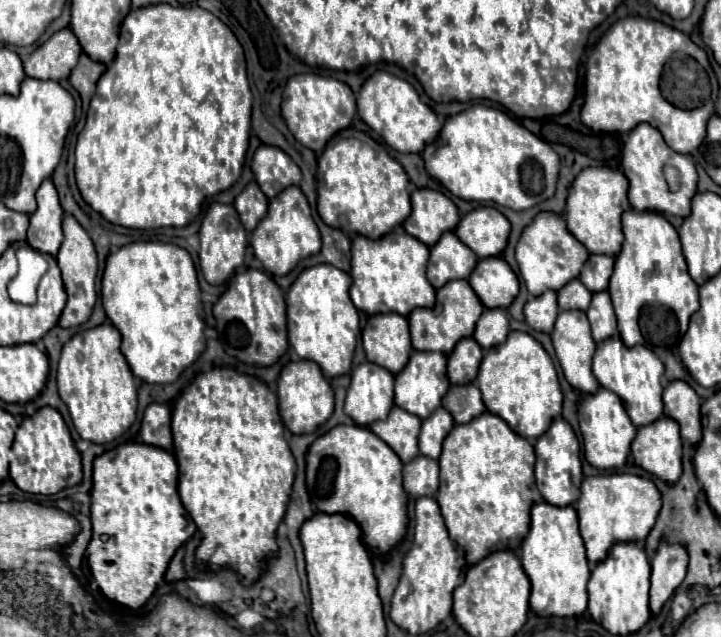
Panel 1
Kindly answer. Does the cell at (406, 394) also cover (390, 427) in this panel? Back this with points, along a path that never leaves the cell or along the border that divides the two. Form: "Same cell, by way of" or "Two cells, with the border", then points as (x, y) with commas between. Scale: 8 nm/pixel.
Two cells, with the border (394, 405), (400, 406), (403, 410), (409, 411), (409, 414), (414, 414), (415, 416), (417, 416), (417, 418), (420, 418), (422, 421)

